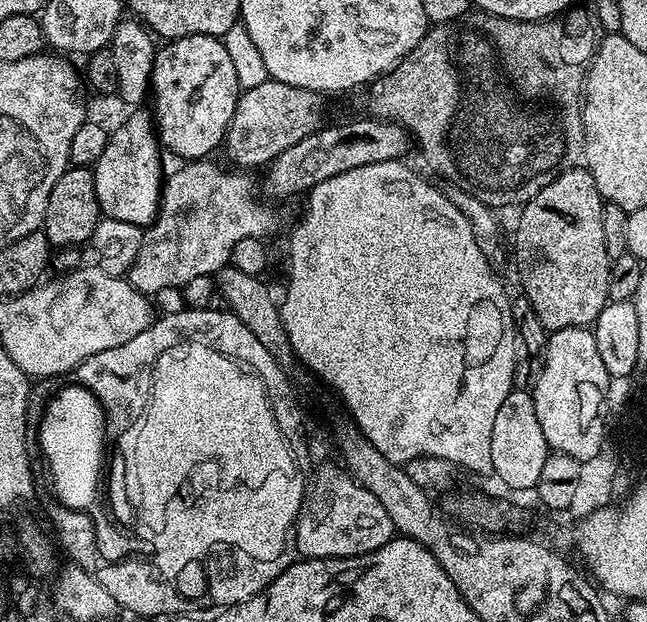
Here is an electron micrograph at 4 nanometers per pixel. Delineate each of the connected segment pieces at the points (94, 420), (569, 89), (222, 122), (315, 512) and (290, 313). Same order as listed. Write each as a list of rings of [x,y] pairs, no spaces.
[[[81,384],[73,385],[56,393],[49,402],[40,422],[38,440],[52,478],[55,501],[70,511],[84,512],[100,494],[108,414],[92,391]]]
[[[583,6],[569,8],[567,12],[553,16],[547,20],[511,20],[495,16],[489,12],[479,10],[469,11],[468,15],[459,20],[451,20],[445,24],[433,24],[428,33],[414,46],[410,54],[406,54],[400,63],[391,72],[385,72],[372,81],[368,92],[369,117],[378,120],[392,121],[400,124],[413,141],[420,143],[420,152],[424,160],[437,172],[447,183],[466,190],[466,194],[474,194],[474,198],[486,202],[494,210],[508,208],[511,204],[523,206],[542,186],[550,186],[558,174],[562,174],[567,168],[577,167],[584,155],[584,118],[582,115],[582,93],[584,91],[584,77],[588,74],[588,65],[592,62],[592,55],[596,53],[598,43],[597,25],[594,16]]]
[[[183,36],[165,43],[157,51],[153,62],[150,96],[156,99],[154,119],[156,135],[160,143],[181,161],[202,160],[211,157],[216,147],[224,144],[224,136],[228,132],[230,122],[234,118],[236,103],[240,100],[241,87],[238,74],[234,74],[234,66],[230,62],[230,54],[226,54],[223,39],[214,36]]]
[[[326,466],[301,504],[294,531],[295,551],[312,560],[361,556],[380,549],[395,532],[392,519],[374,494],[361,488],[345,469]]]
[[[381,158],[370,166],[346,170],[346,174],[318,182],[307,193],[308,204],[303,205],[302,212],[316,216],[322,237],[318,240],[304,240],[304,244],[296,244],[296,248],[287,245],[288,289],[284,292],[284,300],[282,296],[280,317],[297,361],[301,365],[309,364],[314,371],[321,372],[333,384],[331,387],[346,398],[346,404],[353,406],[353,412],[356,412],[351,421],[358,424],[363,436],[391,464],[406,466],[419,456],[433,456],[439,460],[449,460],[461,469],[469,468],[480,476],[491,477],[490,434],[494,434],[494,417],[498,414],[498,409],[514,390],[514,370],[518,359],[516,323],[511,314],[512,301],[496,277],[497,269],[489,266],[486,254],[478,250],[478,242],[474,242],[474,233],[470,231],[466,214],[462,214],[462,210],[458,210],[458,206],[454,206],[454,202],[450,202],[450,198],[446,198],[439,187],[427,184],[410,165],[403,164],[400,160],[403,159]]]

